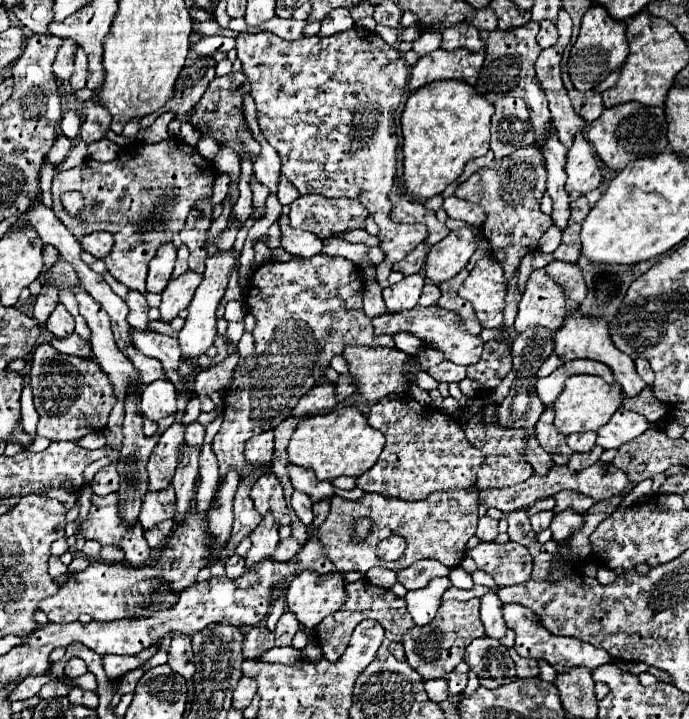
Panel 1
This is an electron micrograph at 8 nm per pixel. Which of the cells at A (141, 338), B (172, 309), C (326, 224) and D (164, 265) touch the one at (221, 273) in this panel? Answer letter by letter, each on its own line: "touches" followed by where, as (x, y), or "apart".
A: touches (179, 345)
B: touches (195, 291)
C: apart
D: apart

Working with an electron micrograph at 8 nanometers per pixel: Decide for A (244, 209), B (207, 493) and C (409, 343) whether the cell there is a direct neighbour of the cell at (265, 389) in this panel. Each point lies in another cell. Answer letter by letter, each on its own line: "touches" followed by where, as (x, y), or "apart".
A: apart
B: touches (212, 447)
C: touches (393, 340)

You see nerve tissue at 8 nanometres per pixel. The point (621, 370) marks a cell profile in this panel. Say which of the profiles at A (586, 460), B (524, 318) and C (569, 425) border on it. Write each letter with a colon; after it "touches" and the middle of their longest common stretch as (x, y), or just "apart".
A: apart
B: touches (562, 325)
C: touches (619, 385)

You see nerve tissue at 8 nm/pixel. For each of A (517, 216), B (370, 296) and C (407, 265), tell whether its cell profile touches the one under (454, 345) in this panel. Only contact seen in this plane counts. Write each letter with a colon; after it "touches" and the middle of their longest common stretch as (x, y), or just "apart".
A: apart
B: touches (379, 315)
C: apart

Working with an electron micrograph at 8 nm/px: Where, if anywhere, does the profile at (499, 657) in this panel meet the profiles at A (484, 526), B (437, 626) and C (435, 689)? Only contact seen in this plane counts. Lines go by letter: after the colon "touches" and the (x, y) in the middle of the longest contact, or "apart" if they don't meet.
A: apart
B: touches (469, 644)
C: apart

